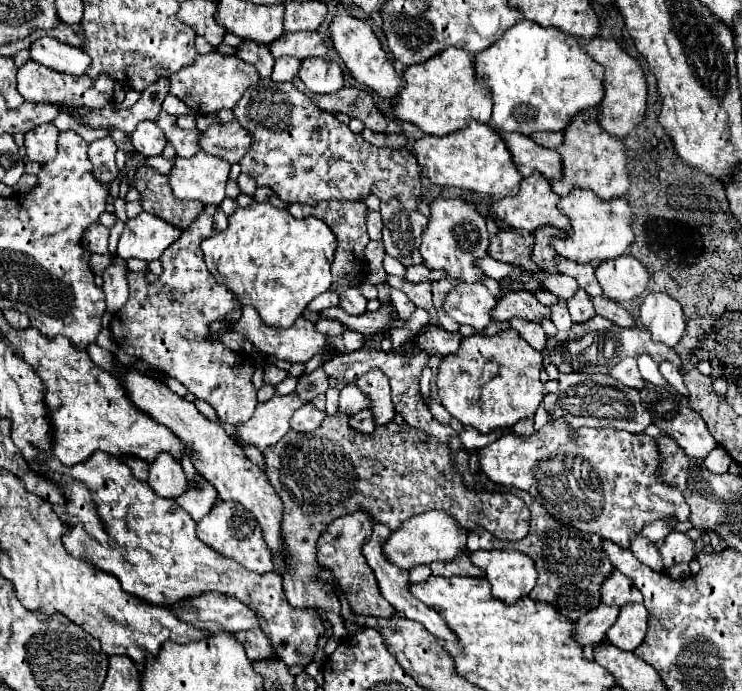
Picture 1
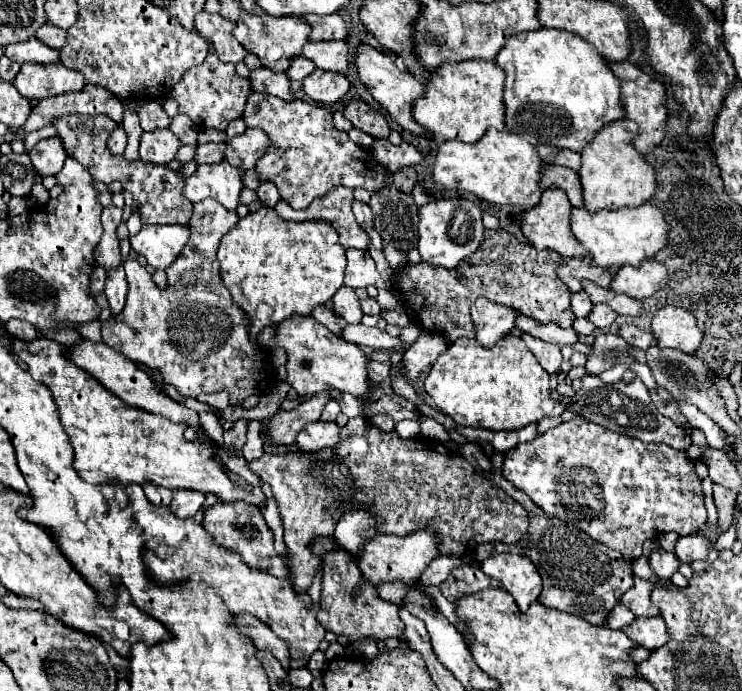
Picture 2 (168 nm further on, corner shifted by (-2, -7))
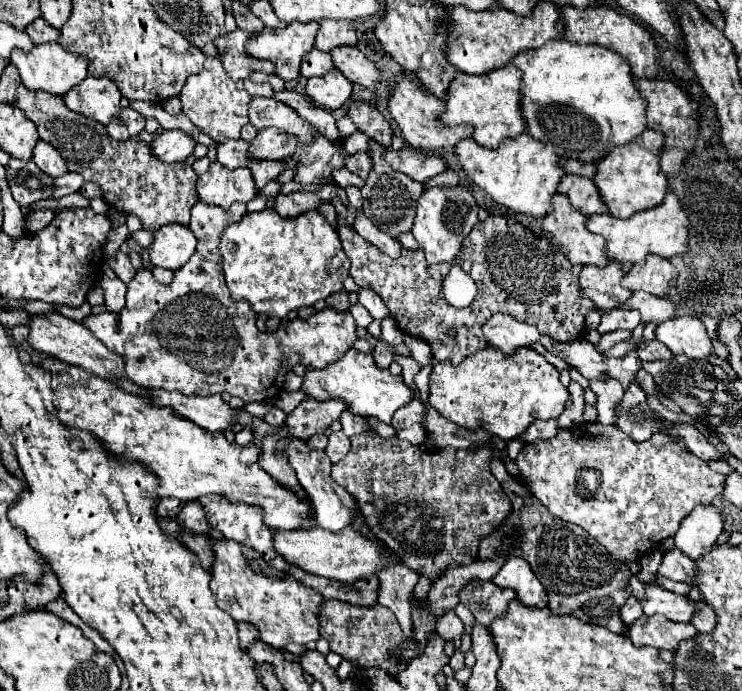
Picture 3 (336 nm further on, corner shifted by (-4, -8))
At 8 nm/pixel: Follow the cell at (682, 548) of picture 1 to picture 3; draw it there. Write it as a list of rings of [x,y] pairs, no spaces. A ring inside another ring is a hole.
[[[697,506],[685,520],[681,520],[681,526],[673,536],[675,546],[685,556],[697,560],[713,548],[723,532],[723,522],[725,518],[715,506]]]

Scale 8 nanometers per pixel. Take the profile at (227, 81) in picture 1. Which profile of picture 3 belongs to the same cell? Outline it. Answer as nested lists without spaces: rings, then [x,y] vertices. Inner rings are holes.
[[[207,58],[203,70],[187,78],[179,98],[183,104],[183,112],[189,116],[189,120],[219,144],[225,140],[237,140],[241,128],[249,124],[247,106],[251,96],[243,88],[243,82],[235,82],[227,76],[221,60],[217,58]]]

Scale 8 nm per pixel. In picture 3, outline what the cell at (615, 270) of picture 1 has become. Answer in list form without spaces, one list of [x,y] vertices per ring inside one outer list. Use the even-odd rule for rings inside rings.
[[[649,254],[645,258],[645,266],[635,264],[623,278],[623,288],[637,292],[649,292],[655,296],[667,296],[669,288],[671,288],[671,280],[675,276],[675,268],[669,260],[657,256],[657,254]]]

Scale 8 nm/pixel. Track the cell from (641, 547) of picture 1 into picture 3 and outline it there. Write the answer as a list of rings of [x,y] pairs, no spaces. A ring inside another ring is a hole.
[[[673,548],[663,556],[659,574],[663,574],[669,580],[675,582],[685,582],[689,586],[695,586],[695,578],[697,578],[697,564],[695,560],[687,558],[681,550]]]

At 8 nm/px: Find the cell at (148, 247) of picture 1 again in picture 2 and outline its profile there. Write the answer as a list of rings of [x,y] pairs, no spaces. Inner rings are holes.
[[[143,225],[143,229],[131,237],[131,249],[143,255],[153,269],[167,269],[187,241],[187,225]]]

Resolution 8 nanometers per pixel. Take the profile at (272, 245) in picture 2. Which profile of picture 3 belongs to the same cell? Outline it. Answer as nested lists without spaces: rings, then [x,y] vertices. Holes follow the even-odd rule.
[[[273,208],[261,212],[249,212],[241,222],[229,226],[221,236],[225,282],[233,300],[247,300],[257,314],[285,318],[291,310],[301,306],[313,306],[317,300],[325,300],[333,292],[343,290],[343,280],[349,276],[349,258],[341,248],[337,230],[317,212],[303,212],[295,218],[281,218]]]

